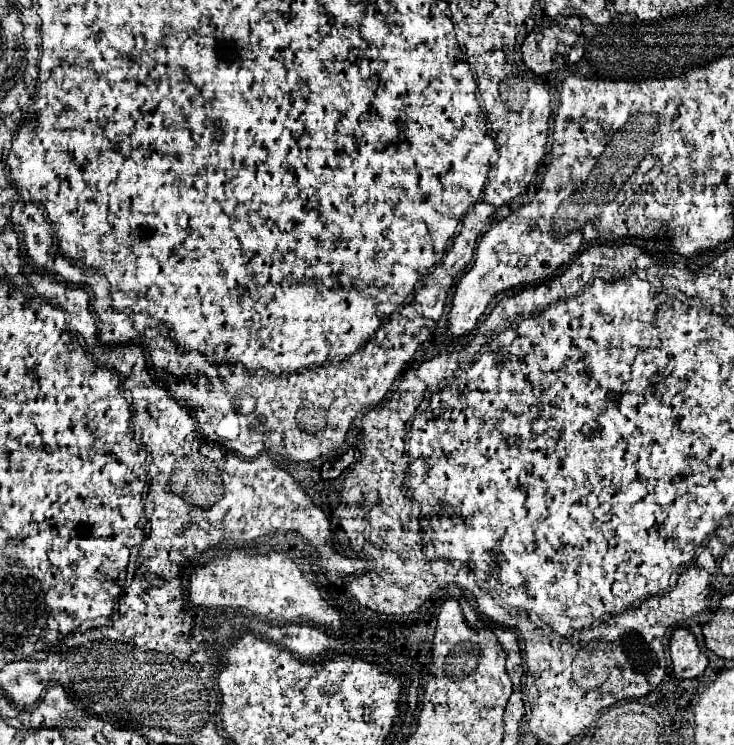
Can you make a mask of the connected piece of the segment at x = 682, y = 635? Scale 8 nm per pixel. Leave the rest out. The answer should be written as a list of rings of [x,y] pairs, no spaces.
[[[677,628],[669,642],[673,672],[679,678],[697,678],[707,668],[707,656],[699,650],[695,636],[687,628]]]

